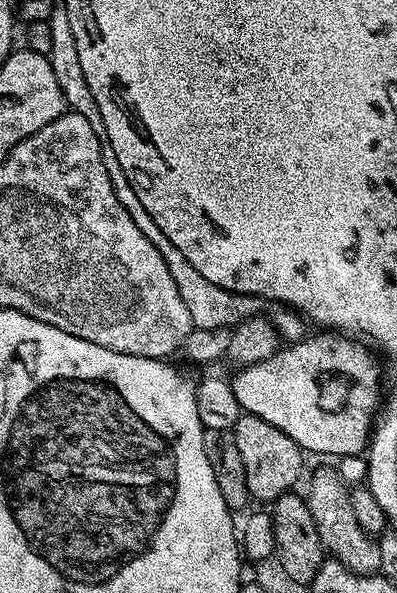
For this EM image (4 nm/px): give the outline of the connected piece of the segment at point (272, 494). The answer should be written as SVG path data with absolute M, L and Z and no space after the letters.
M244 412L236 421L232 435L242 455L242 465L246 468L246 488L253 499L261 498L264 504L271 504L277 496L289 493L295 487L292 485L300 478L305 455L300 445L290 440L290 436L286 436L286 432L282 432L275 421Z

